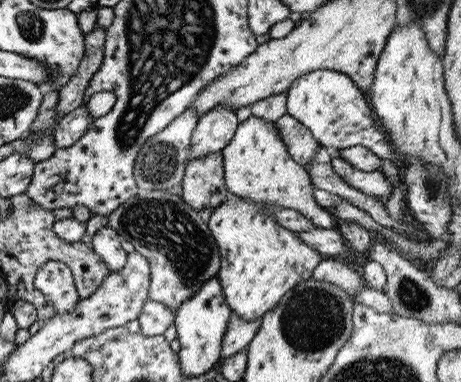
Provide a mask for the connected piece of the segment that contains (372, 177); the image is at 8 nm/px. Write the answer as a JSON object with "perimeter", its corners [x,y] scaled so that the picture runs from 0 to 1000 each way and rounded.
{"perimeter":[[[720,395],[718,432],[722,432],[722,445],[746,463],[748,474],[755,474],[770,495],[813,513],[837,537],[850,503],[850,484],[826,448],[790,450],[770,442],[766,432],[757,432],[753,421],[735,411],[733,395]]]}

